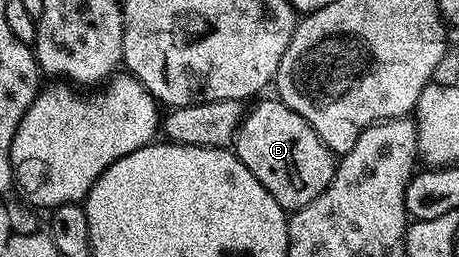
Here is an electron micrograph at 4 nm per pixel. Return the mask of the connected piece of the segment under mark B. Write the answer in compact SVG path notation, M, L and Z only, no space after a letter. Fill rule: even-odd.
M261 98L256 101L261 103L253 102L253 107L247 108L240 128L236 130L234 154L250 173L254 173L254 177L258 177L266 193L270 193L285 212L291 213L310 205L318 193L327 189L336 176L338 159L305 119L298 117L298 113L280 98L271 98Z

